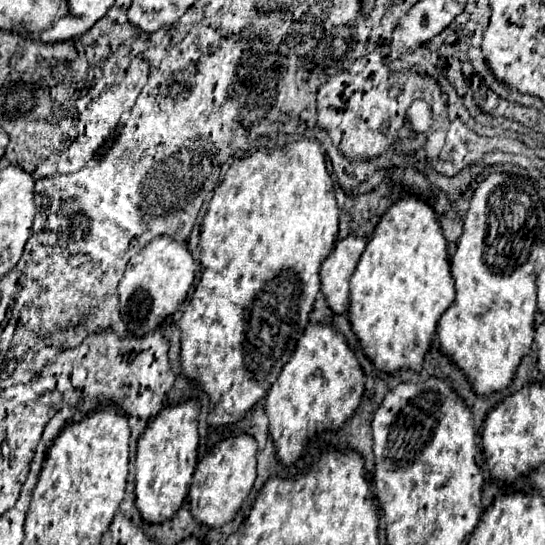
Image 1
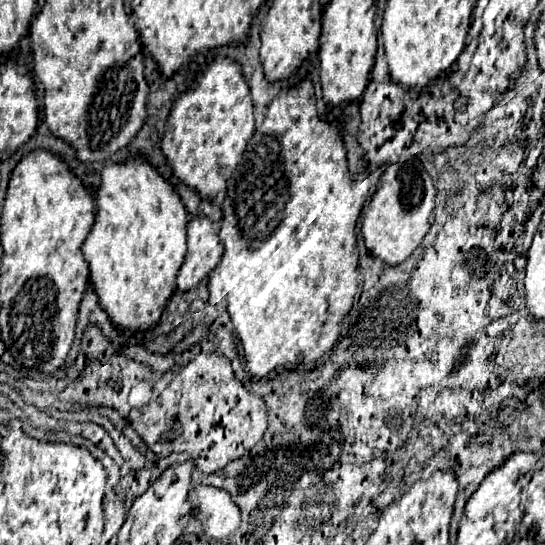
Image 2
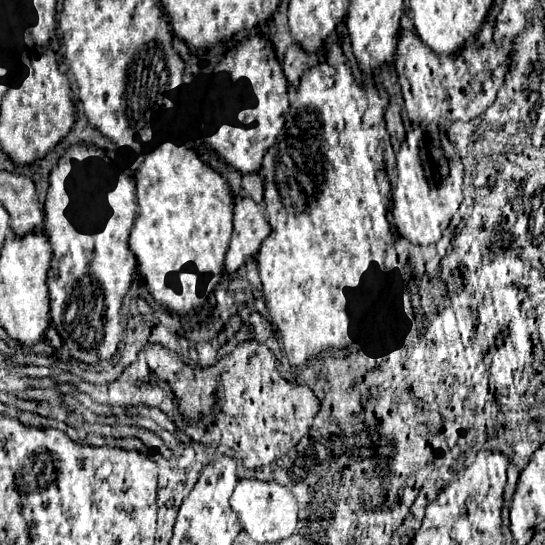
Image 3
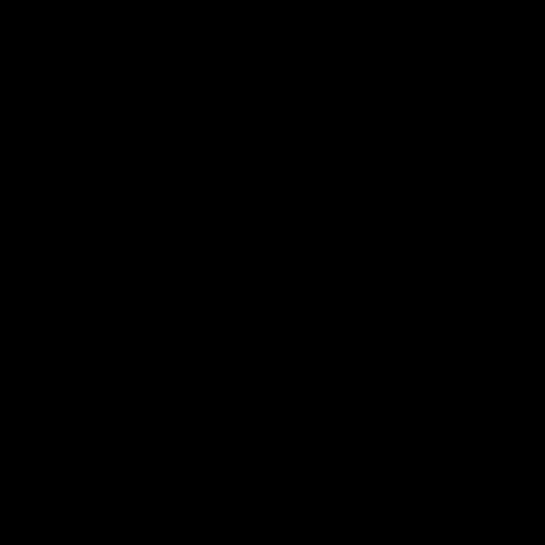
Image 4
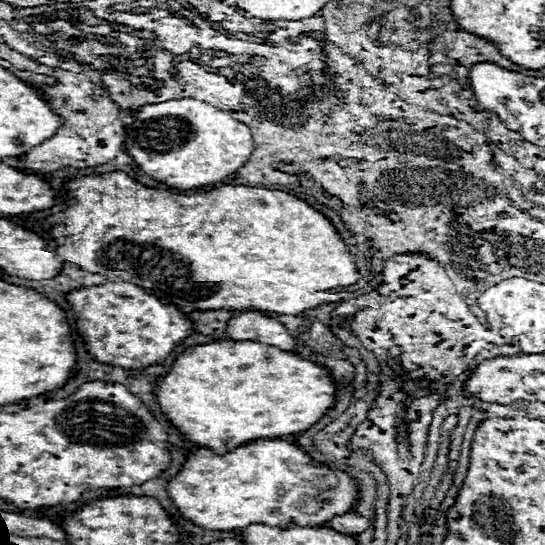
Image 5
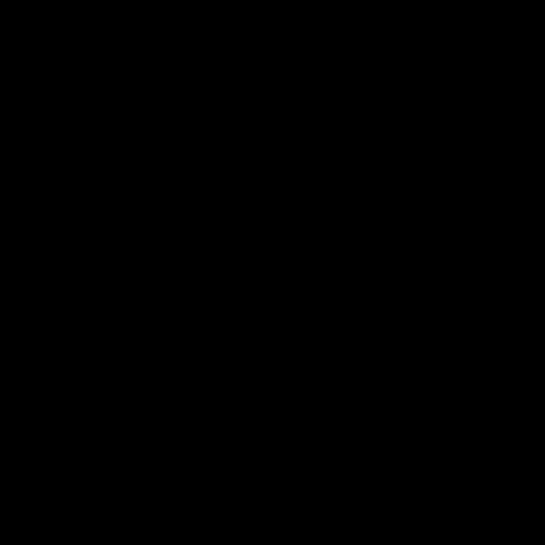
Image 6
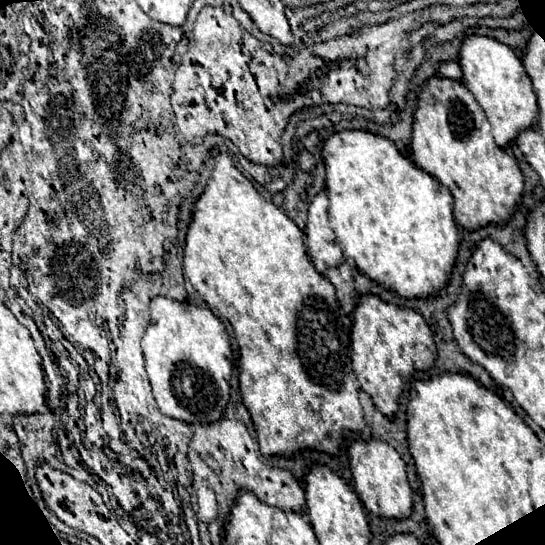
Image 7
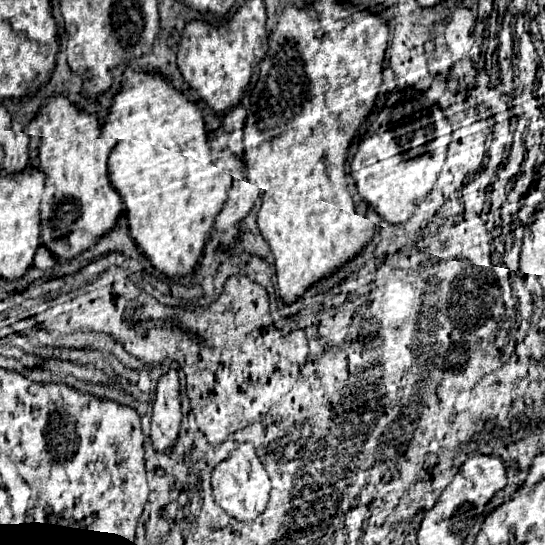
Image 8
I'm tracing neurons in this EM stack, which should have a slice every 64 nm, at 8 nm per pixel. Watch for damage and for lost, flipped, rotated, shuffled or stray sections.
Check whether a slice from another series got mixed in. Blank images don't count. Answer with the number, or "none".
none

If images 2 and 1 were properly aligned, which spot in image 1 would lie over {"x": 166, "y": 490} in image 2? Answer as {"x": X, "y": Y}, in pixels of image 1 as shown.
{"x": 419, "y": 38}

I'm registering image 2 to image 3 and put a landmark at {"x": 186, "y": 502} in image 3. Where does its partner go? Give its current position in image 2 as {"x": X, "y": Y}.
{"x": 134, "y": 501}

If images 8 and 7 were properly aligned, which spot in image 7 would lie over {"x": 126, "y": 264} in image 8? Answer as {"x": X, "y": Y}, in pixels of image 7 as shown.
{"x": 383, "y": 117}

